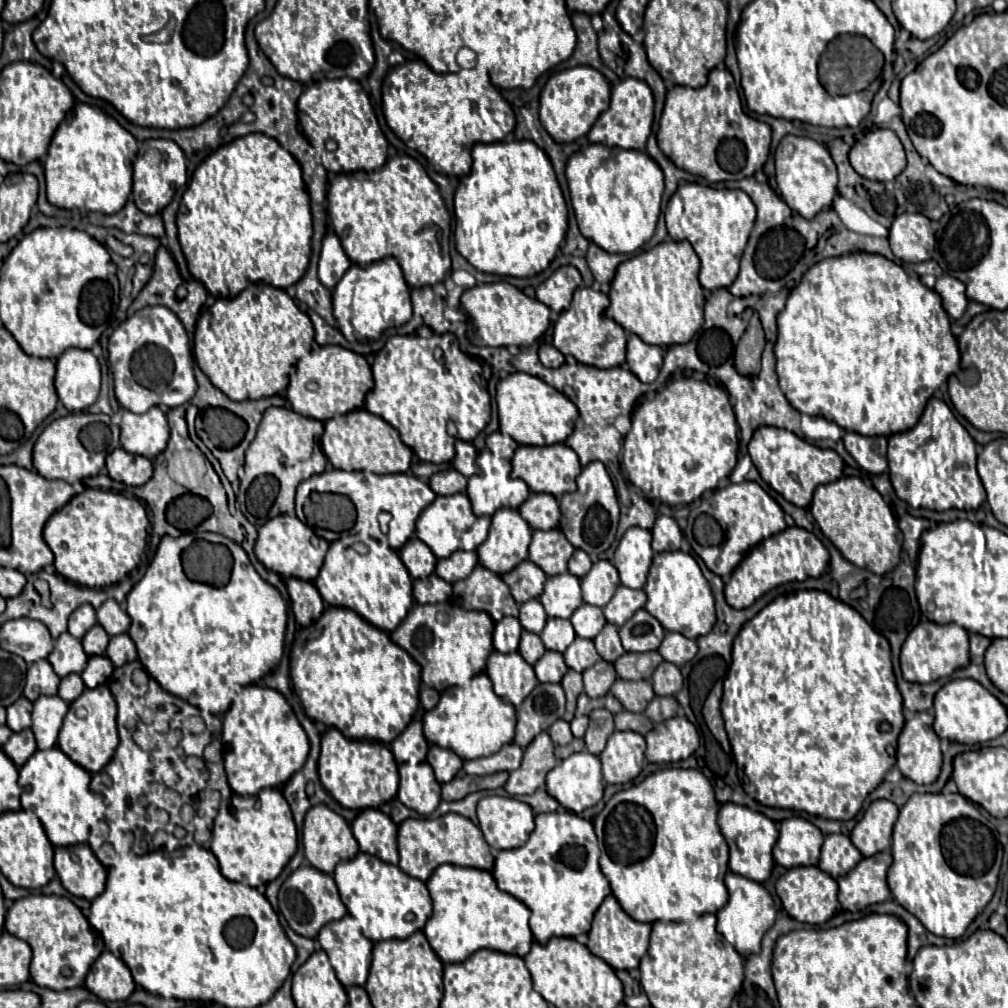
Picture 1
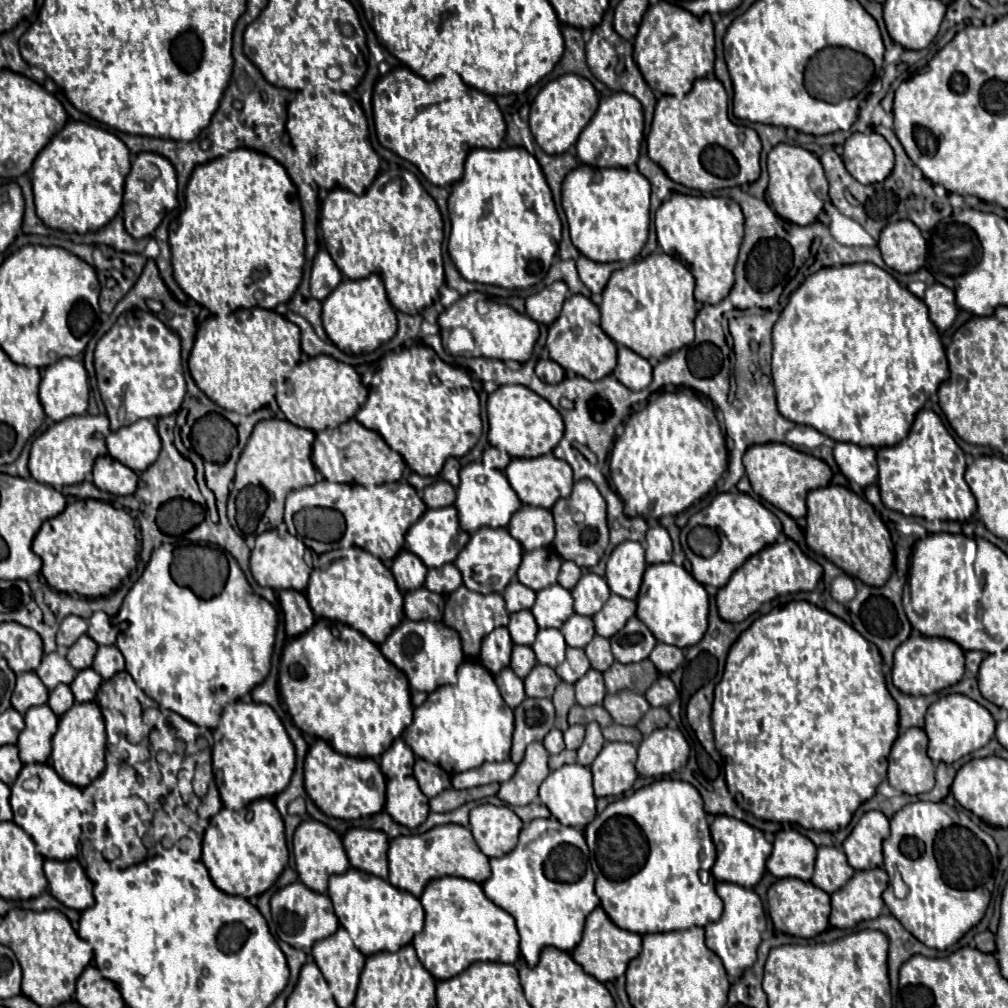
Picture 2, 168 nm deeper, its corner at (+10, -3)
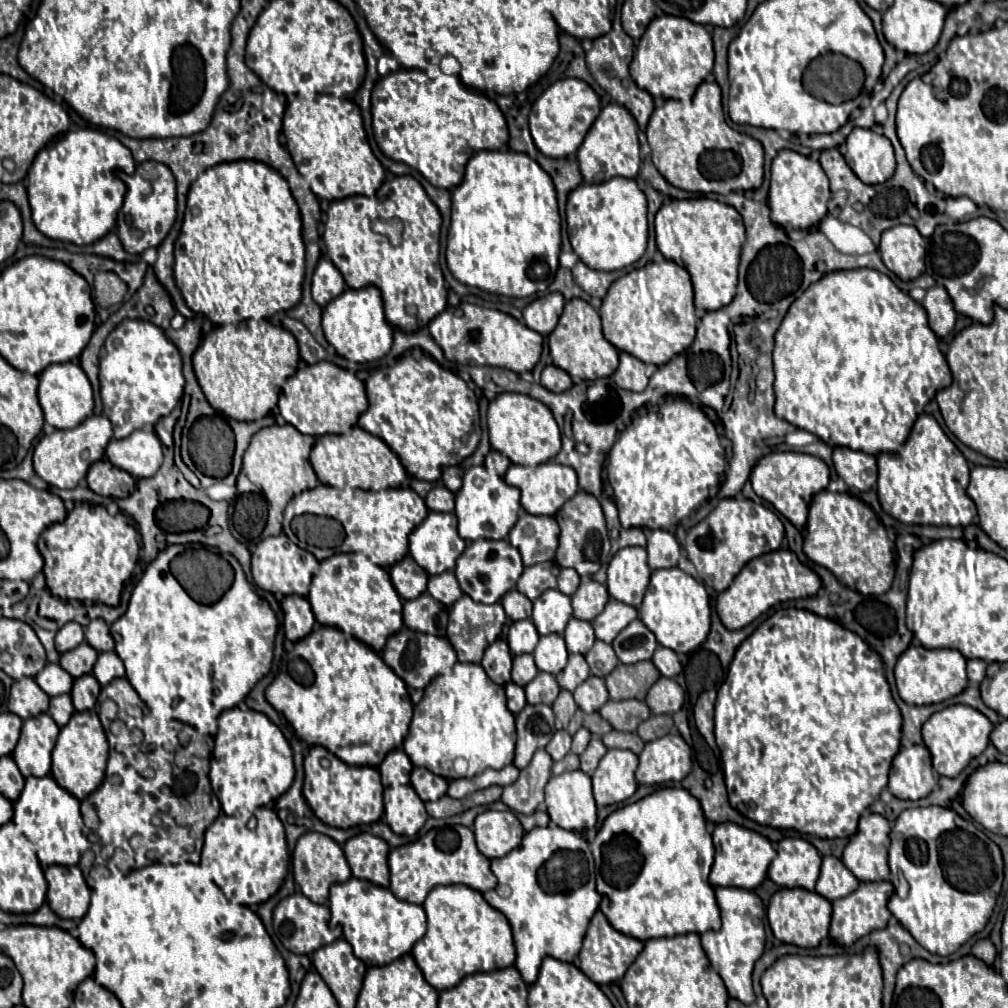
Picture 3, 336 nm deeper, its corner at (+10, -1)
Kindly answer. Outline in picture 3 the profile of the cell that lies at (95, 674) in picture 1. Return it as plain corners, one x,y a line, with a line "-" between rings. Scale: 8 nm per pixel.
84,675
78,677
74,681
74,689
72,689
72,701
76,711
90,711
96,705
96,697
100,695
100,683
92,677
92,675

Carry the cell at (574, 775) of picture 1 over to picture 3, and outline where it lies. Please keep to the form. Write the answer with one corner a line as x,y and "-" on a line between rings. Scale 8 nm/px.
584,771
552,777
546,785
546,807
550,819
562,829
584,831
596,827
592,781

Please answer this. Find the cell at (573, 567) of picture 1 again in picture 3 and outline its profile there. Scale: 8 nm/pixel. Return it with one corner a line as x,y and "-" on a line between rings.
560,569
560,577
558,577
558,591
562,591
564,595
574,595
576,589
580,585
580,575
574,569

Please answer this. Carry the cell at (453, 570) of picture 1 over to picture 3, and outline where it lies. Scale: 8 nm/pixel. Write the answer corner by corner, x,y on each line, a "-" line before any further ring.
440,573
440,577
428,579
428,593
442,605
454,605
464,593
458,587
454,573

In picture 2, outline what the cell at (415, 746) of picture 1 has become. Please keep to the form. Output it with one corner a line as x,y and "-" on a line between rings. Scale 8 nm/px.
396,739
392,743
392,747
388,751
382,753
382,757
378,759
384,775
390,777
404,777
404,775
412,775
412,763
416,761
414,751
404,743
404,739

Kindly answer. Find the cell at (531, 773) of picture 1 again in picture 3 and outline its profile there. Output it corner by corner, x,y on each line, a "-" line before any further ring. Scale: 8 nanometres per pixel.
538,749
530,765
520,771
518,781
504,787
502,803
506,803
514,813
532,815
544,801
544,787
552,777
550,767
552,757
544,749

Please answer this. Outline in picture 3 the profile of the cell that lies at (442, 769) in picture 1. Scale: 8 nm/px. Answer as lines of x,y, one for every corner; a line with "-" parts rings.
416,767
416,769
412,771
412,781
410,781
410,785
414,787
414,791
418,793
418,797
420,797
422,801
436,801
436,799
440,799
440,797
446,793
446,789
448,789
446,779
434,775
434,773
430,773
428,769
422,769
422,767

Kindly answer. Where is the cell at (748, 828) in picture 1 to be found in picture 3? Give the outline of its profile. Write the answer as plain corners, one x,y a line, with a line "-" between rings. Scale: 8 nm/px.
724,823
724,825
716,825
712,839
716,849
714,865
708,877
712,887
740,887
740,889
754,891
766,879
768,865
776,857
776,851
766,837
758,835
756,831
744,829
736,823

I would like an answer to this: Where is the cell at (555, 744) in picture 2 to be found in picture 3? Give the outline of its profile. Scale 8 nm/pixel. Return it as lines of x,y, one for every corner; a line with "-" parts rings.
556,731
552,741
546,745
546,751
550,753
550,757
554,761
560,761
560,759
564,759
568,755
570,743
572,743
572,737
566,731

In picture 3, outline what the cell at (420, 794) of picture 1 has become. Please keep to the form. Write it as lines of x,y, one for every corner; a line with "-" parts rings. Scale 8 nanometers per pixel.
400,785
384,791
384,819
396,835
416,835
428,819
424,801
410,785

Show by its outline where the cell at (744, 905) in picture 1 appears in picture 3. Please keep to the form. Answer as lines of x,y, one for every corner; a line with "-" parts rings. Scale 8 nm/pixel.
716,887
714,891
722,915
722,929
714,933
716,949
712,949
712,931
702,935
702,949
712,969
722,977
728,995
740,1003
750,1005
756,999
752,991
752,969
764,953
764,905
754,891
738,887

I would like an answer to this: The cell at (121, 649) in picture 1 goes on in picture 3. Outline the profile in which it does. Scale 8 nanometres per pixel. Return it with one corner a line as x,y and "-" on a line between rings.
100,653
98,661
94,665
94,677
102,687
106,687
112,679
124,677
124,663
116,653

